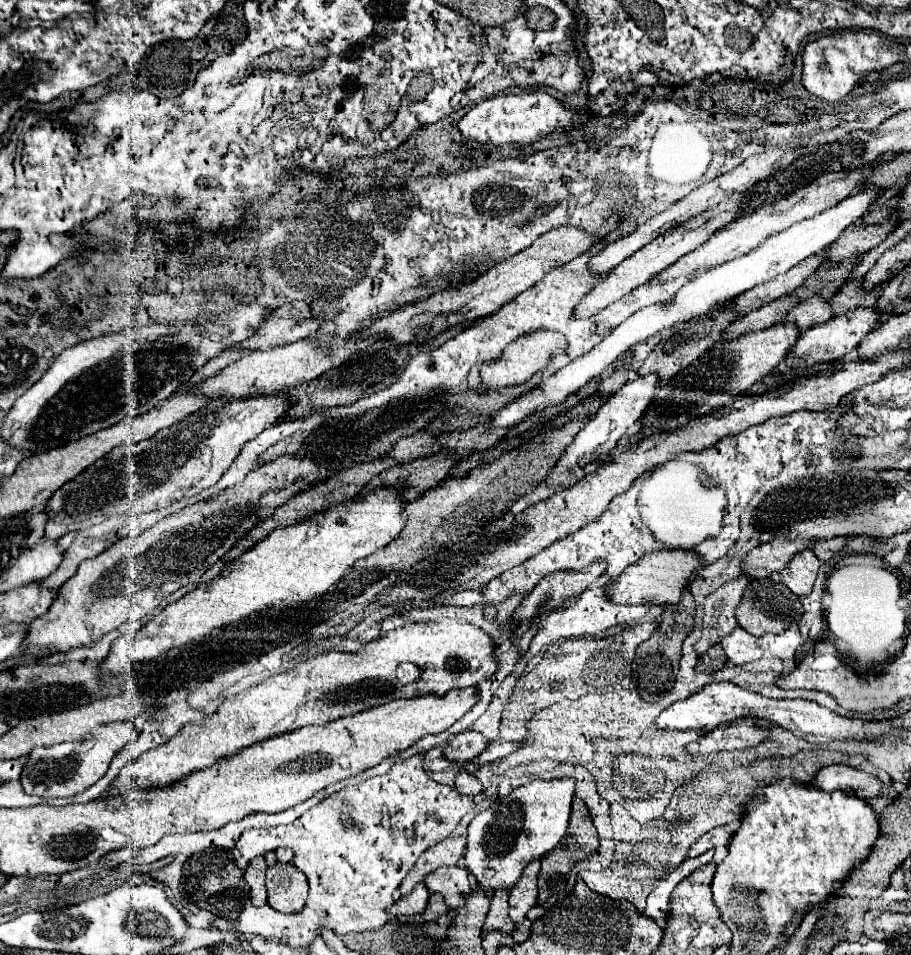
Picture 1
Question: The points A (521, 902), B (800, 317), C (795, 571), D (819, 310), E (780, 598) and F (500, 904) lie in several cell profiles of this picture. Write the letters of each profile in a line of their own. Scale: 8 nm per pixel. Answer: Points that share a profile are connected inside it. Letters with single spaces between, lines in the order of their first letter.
A
B D
C
E
F

